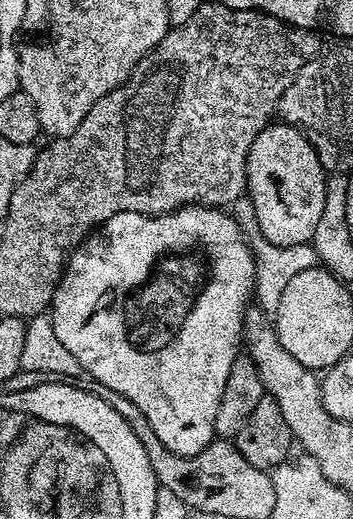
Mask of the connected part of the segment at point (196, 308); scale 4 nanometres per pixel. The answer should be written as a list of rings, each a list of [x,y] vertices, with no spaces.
[[[187,204],[174,212],[165,212],[162,216],[145,216],[135,212],[121,212],[108,222],[104,222],[97,230],[90,233],[75,248],[66,268],[62,272],[62,281],[54,292],[54,302],[48,315],[56,326],[56,334],[64,347],[80,362],[83,373],[96,382],[104,382],[108,390],[116,390],[116,394],[124,394],[135,406],[140,406],[148,418],[148,426],[156,430],[156,438],[181,456],[200,454],[216,437],[216,409],[220,407],[220,394],[224,394],[224,382],[228,382],[228,370],[232,370],[232,362],[240,355],[244,344],[244,325],[248,305],[254,295],[254,255],[250,249],[250,241],[240,230],[229,211],[212,208],[204,204]]]

